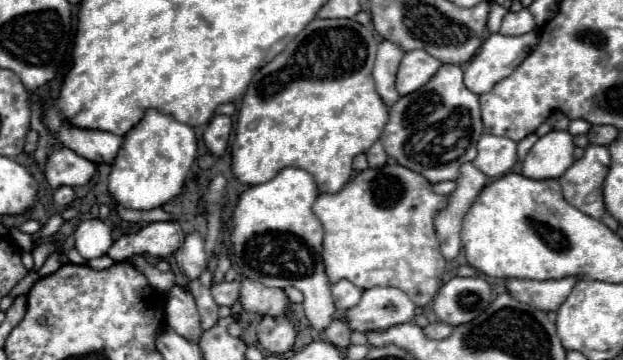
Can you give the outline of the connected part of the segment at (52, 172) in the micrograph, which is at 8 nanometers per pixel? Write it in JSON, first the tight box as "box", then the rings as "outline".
{"box":[45,145,97,189],"outline":[[[53,145],[45,167],[45,179],[53,189],[59,189],[61,185],[81,187],[91,181],[95,171],[97,165],[89,159],[65,149],[63,145]]]}

